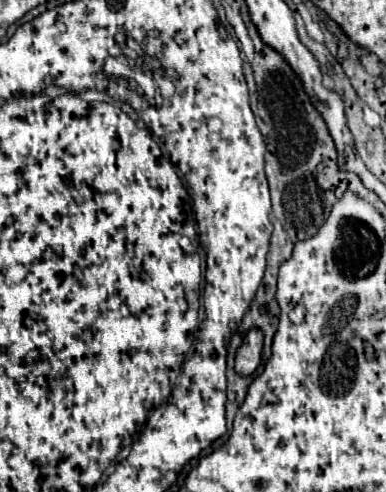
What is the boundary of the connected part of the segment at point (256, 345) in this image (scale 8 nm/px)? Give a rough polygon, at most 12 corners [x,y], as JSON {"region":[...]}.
{"region":[[251,329],[235,357],[237,375],[251,375],[261,363],[263,333]]}

